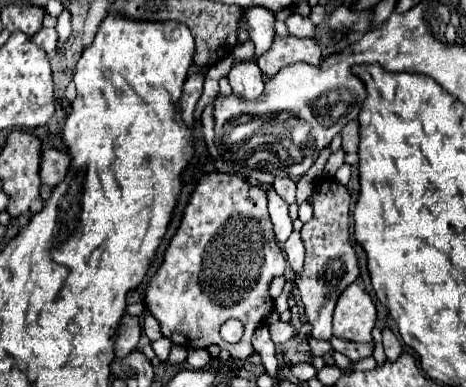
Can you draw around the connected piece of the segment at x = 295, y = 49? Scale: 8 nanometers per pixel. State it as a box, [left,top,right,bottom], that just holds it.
[256,33,322,79]

